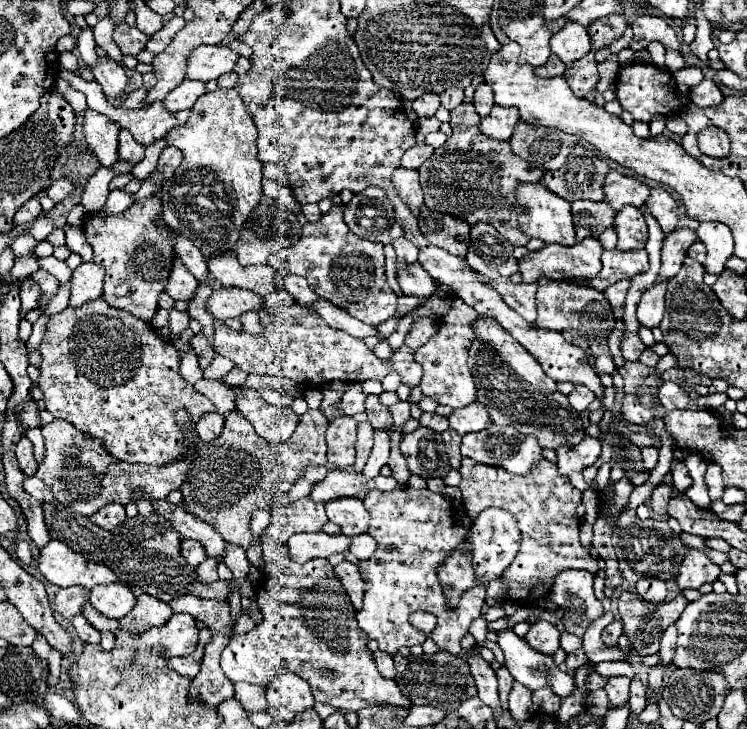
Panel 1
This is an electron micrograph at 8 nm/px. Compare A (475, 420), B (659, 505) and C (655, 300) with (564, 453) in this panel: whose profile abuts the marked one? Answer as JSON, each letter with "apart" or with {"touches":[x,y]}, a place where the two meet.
{"A":"apart","B":"apart","C":"apart"}

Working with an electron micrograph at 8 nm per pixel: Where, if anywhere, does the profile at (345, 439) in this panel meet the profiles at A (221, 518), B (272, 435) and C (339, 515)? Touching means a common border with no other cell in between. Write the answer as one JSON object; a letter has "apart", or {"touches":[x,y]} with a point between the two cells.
{"A":{"touches":[326,443]},"B":"apart","C":"apart"}

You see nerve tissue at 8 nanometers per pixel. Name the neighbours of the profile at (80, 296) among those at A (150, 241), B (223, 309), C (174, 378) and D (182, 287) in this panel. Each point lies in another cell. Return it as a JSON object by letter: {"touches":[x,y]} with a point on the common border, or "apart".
{"A":{"touches":[104,275]},"B":"apart","C":{"touches":[84,303]},"D":"apart"}

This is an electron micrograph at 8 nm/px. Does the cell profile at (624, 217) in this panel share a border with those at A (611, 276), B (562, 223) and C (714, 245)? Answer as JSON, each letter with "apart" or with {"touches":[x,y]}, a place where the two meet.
{"A":{"touches":[629,250]},"B":"apart","C":"apart"}

